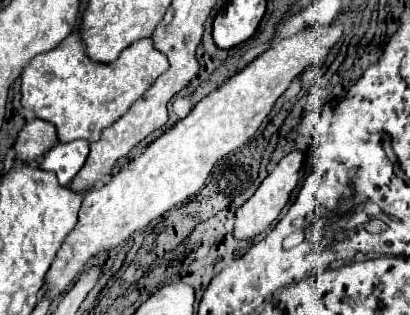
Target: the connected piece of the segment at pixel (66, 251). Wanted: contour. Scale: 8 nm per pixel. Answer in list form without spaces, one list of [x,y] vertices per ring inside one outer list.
[[[334,20],[330,24],[312,24],[312,26],[306,26],[300,32],[280,40],[278,44],[268,48],[264,54],[260,54],[256,60],[252,60],[244,70],[240,70],[230,80],[226,80],[220,88],[216,88],[214,92],[204,96],[182,122],[174,124],[172,128],[166,130],[166,134],[156,138],[146,148],[146,152],[140,158],[136,158],[132,168],[116,172],[106,186],[92,188],[90,192],[86,192],[84,200],[82,200],[82,206],[80,206],[80,212],[78,212],[78,222],[76,222],[74,230],[64,238],[64,242],[62,242],[62,246],[60,246],[60,250],[58,250],[50,270],[48,270],[48,276],[46,276],[46,294],[50,298],[60,296],[78,278],[78,274],[86,268],[86,264],[98,252],[106,252],[106,250],[116,248],[120,242],[128,240],[132,232],[148,226],[152,220],[160,218],[166,210],[174,208],[176,204],[196,196],[198,190],[204,186],[212,166],[224,154],[230,154],[232,150],[236,150],[236,148],[246,144],[246,140],[260,128],[262,120],[270,114],[274,102],[280,98],[280,94],[288,88],[288,84],[298,74],[302,74],[306,68],[324,64],[328,52],[340,40],[342,32],[344,32],[342,22]]]

